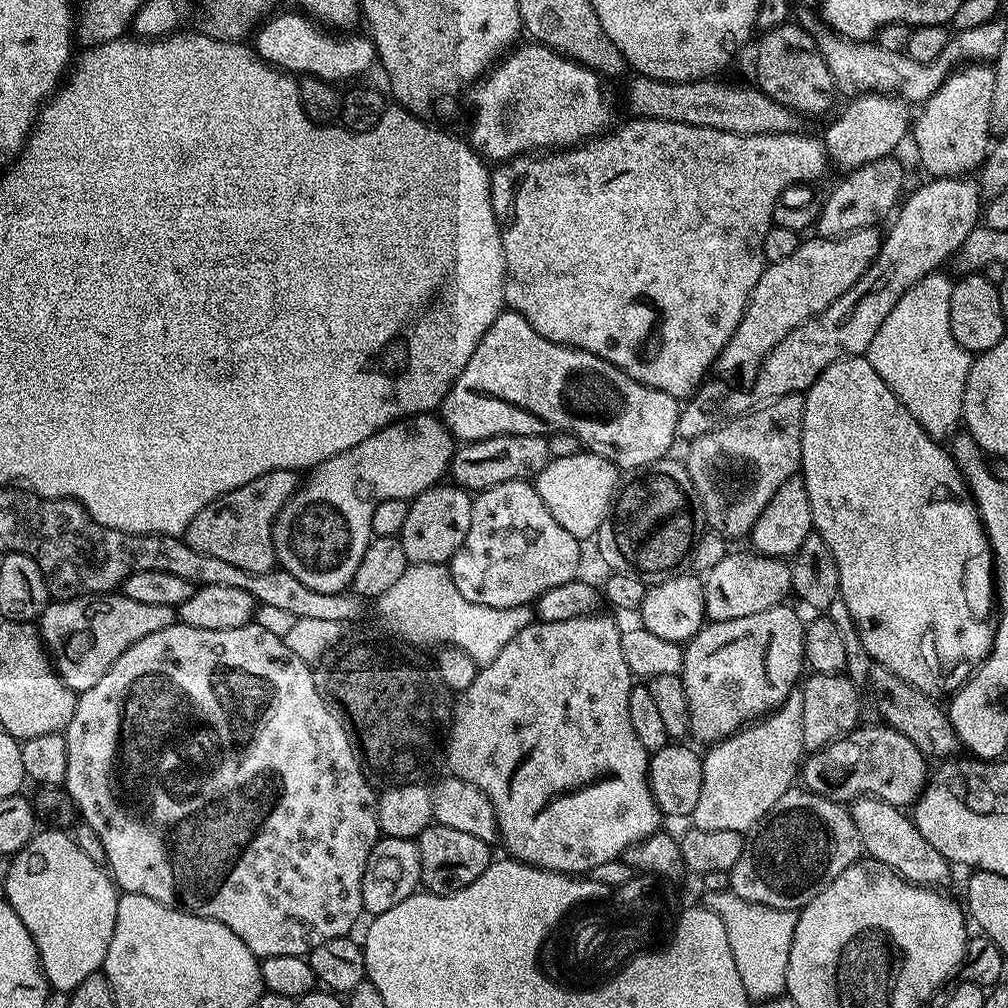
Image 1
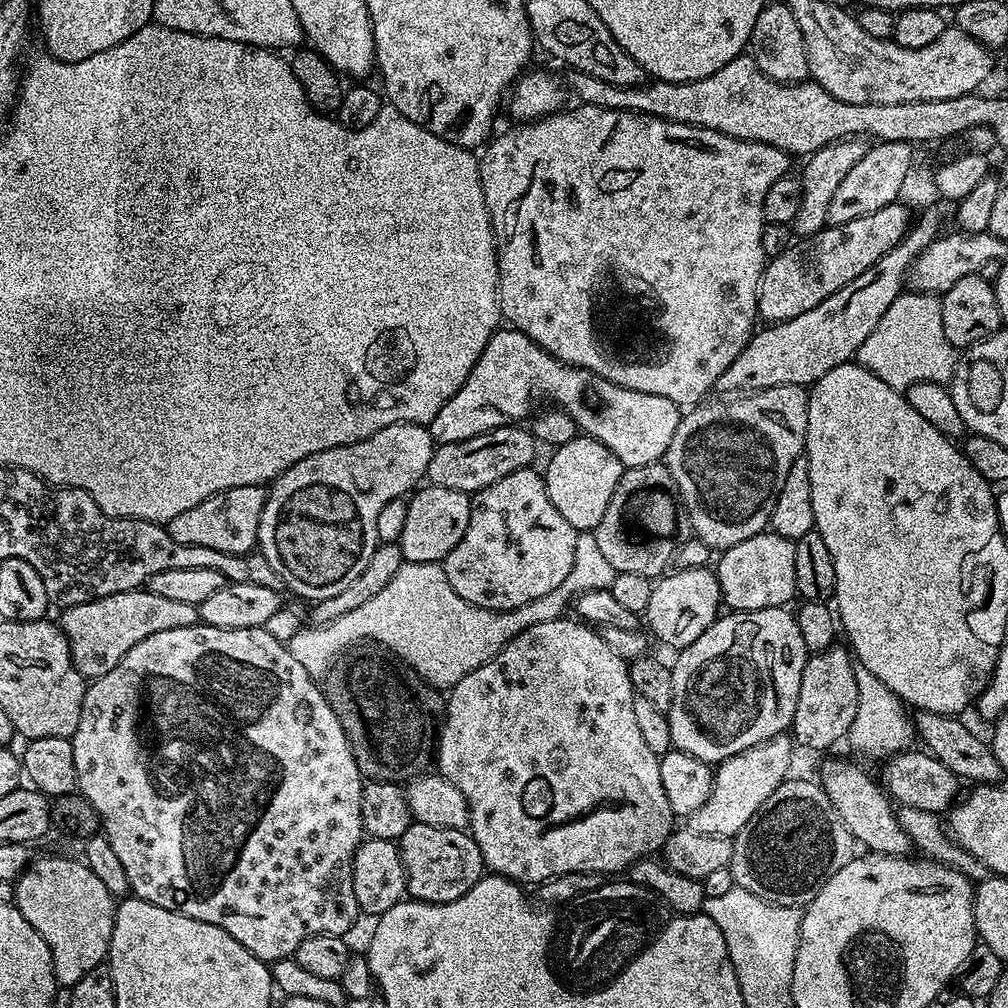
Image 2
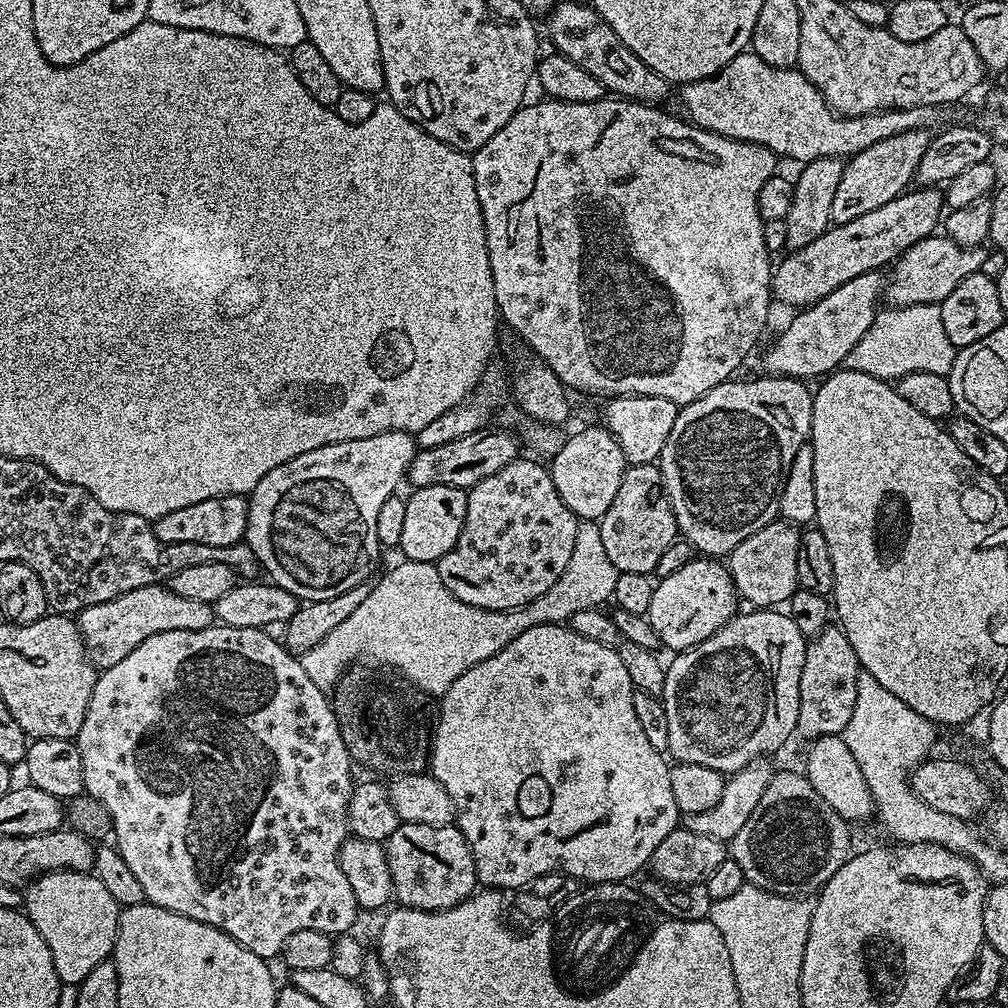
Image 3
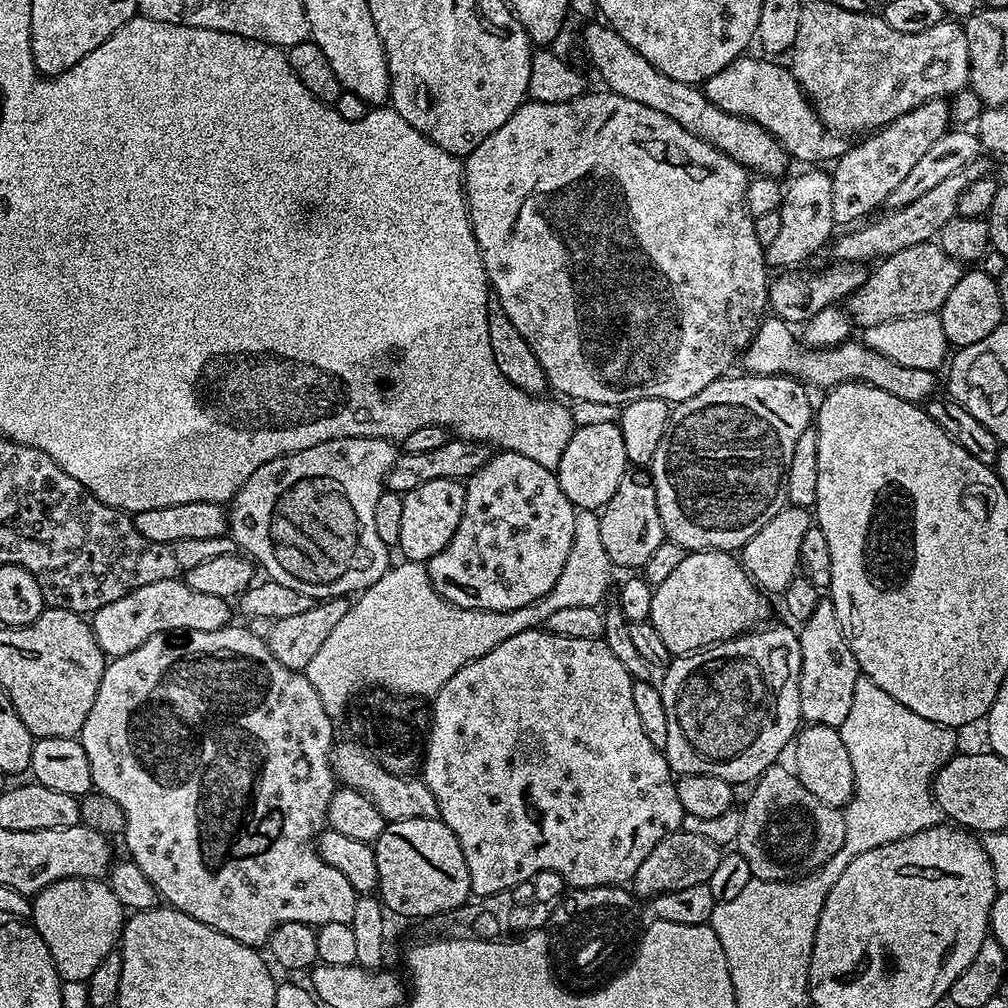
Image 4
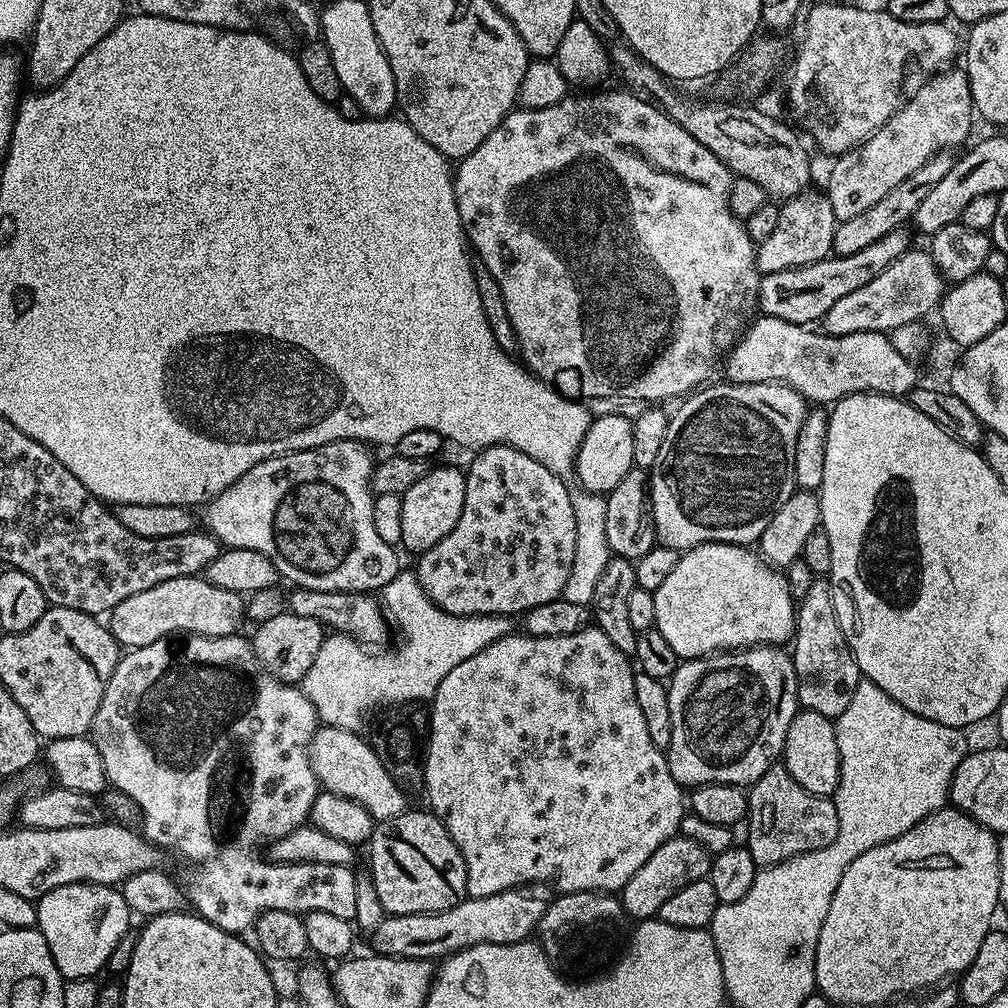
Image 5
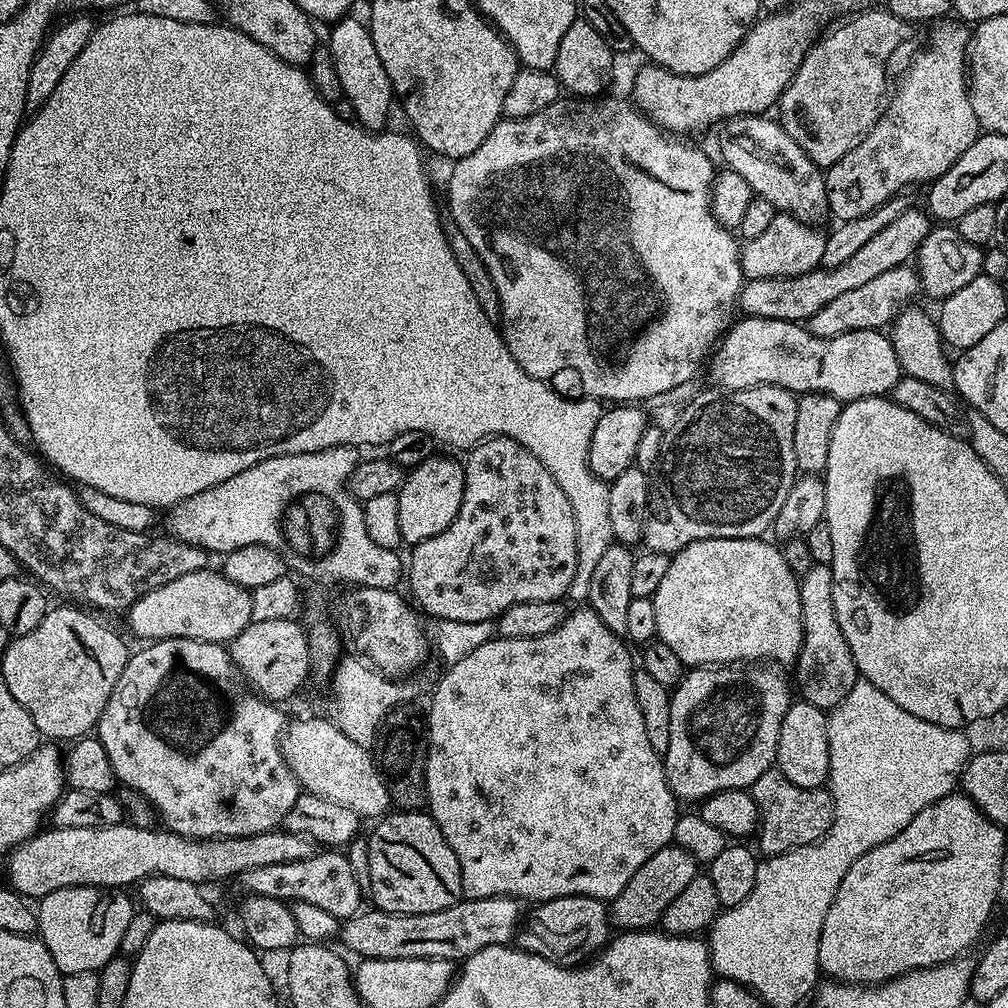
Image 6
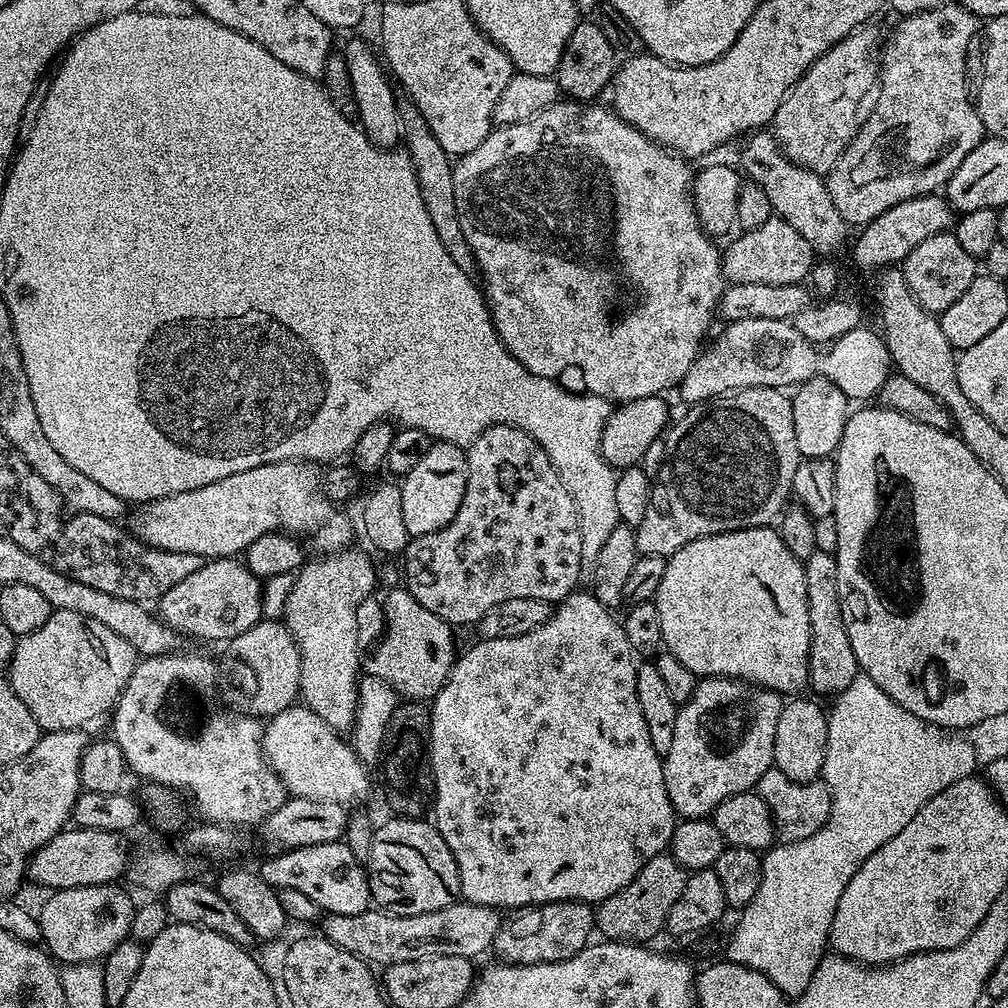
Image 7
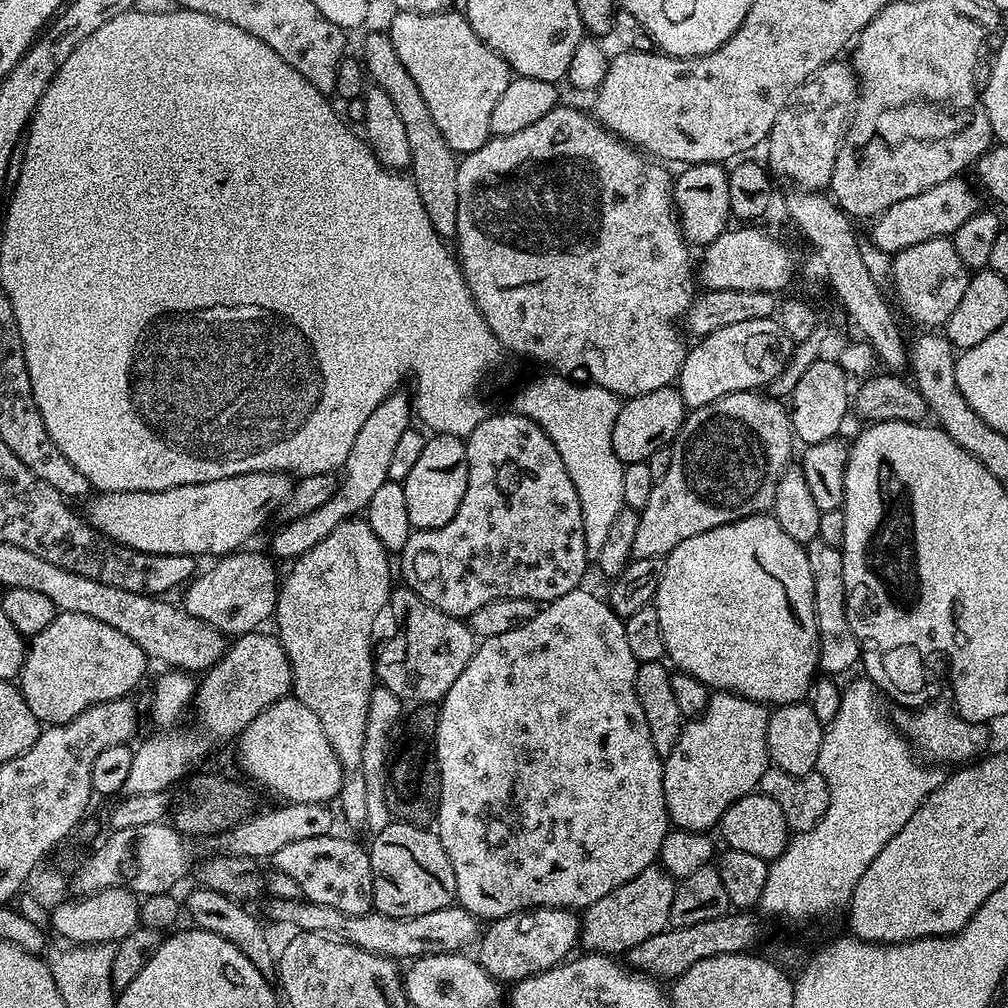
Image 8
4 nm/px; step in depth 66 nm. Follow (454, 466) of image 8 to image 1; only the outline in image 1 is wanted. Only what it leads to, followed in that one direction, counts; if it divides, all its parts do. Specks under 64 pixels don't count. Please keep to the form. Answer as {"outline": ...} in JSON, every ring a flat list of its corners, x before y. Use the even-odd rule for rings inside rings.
{"outline":[[444,482,434,488,427,488,424,493,411,501,406,514,406,523,400,531,402,550,406,550,409,564,448,564,452,555,460,549,466,538,466,530,470,530,470,510,472,509,472,496,465,489]]}

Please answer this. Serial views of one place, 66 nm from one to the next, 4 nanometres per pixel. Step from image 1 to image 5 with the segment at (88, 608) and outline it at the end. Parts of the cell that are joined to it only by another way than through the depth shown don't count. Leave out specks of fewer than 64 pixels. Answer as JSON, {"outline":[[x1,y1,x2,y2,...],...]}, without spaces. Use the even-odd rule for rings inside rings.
{"outline":[[203,575,170,578,170,582,158,582,158,586,150,586,150,590,118,602,107,617,106,627,116,643,128,650,150,646,158,638,177,634,235,636,241,631,244,604,245,597,214,586]]}

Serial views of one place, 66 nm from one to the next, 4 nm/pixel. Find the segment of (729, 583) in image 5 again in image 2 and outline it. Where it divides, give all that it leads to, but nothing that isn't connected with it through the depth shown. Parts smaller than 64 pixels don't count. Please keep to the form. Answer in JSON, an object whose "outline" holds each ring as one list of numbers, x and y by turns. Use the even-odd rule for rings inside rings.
{"outline":[[711,567,672,570,665,580,657,579,653,583,650,606,646,613,646,628,648,624,647,631,653,637,656,635,662,643,669,644,672,650,679,650,690,646,690,642,694,642,702,630,709,628,721,608,720,584]]}

